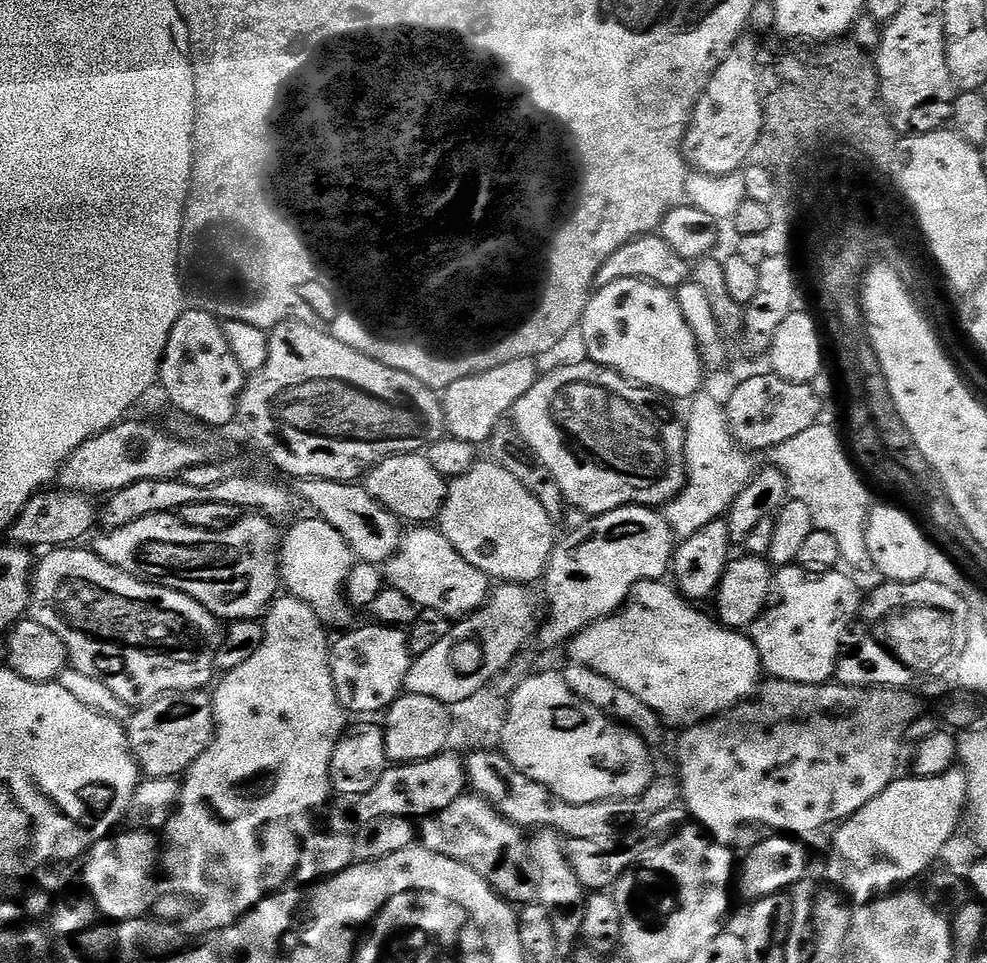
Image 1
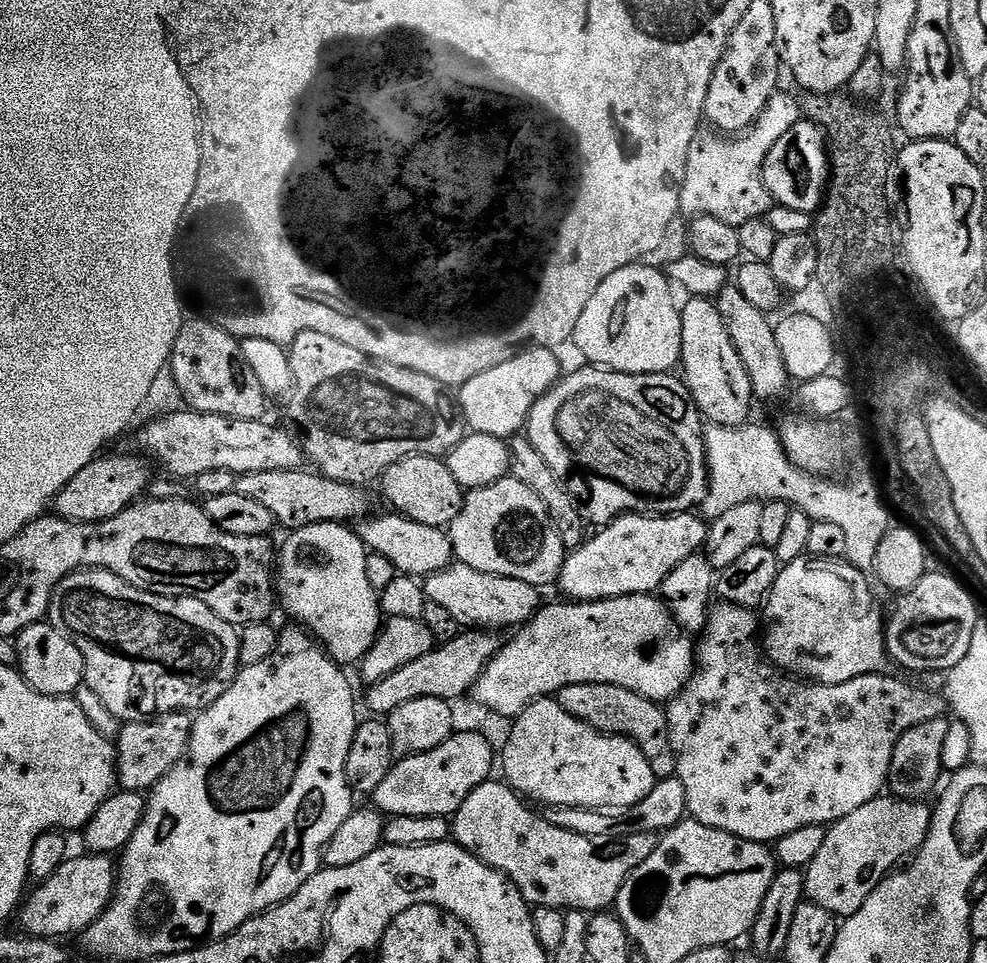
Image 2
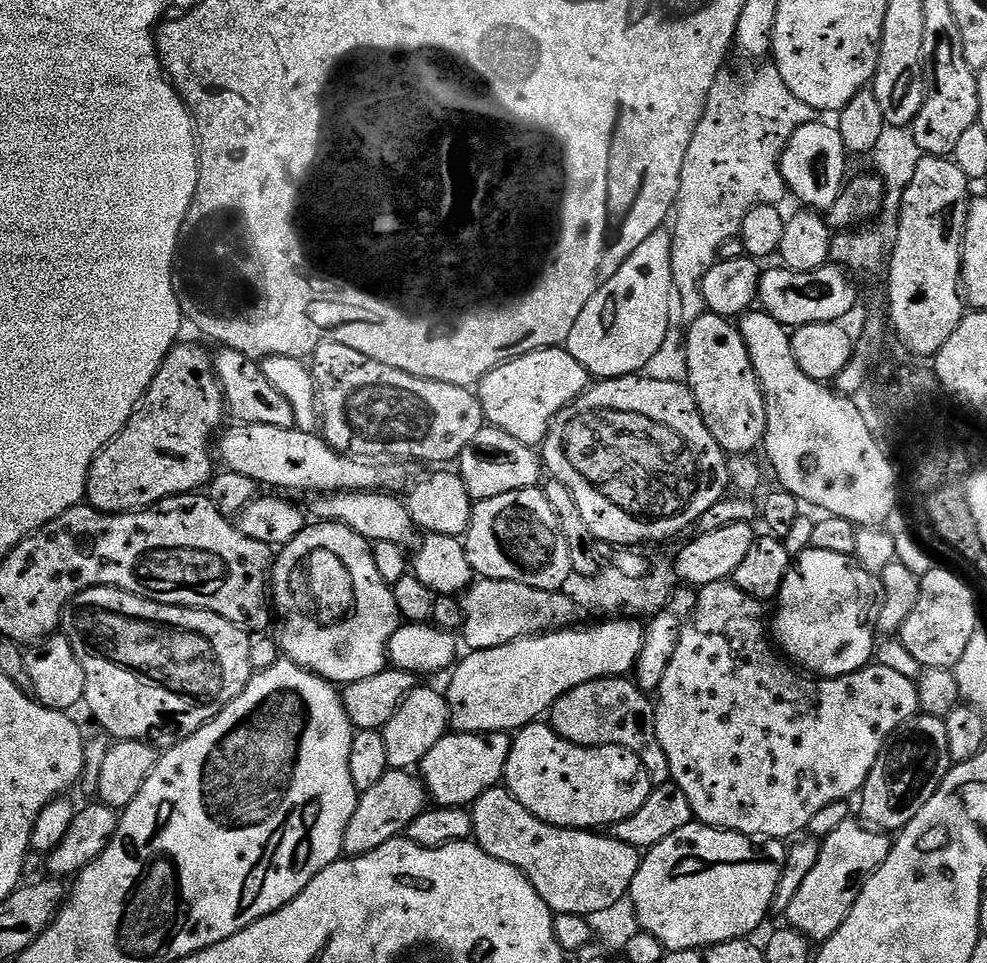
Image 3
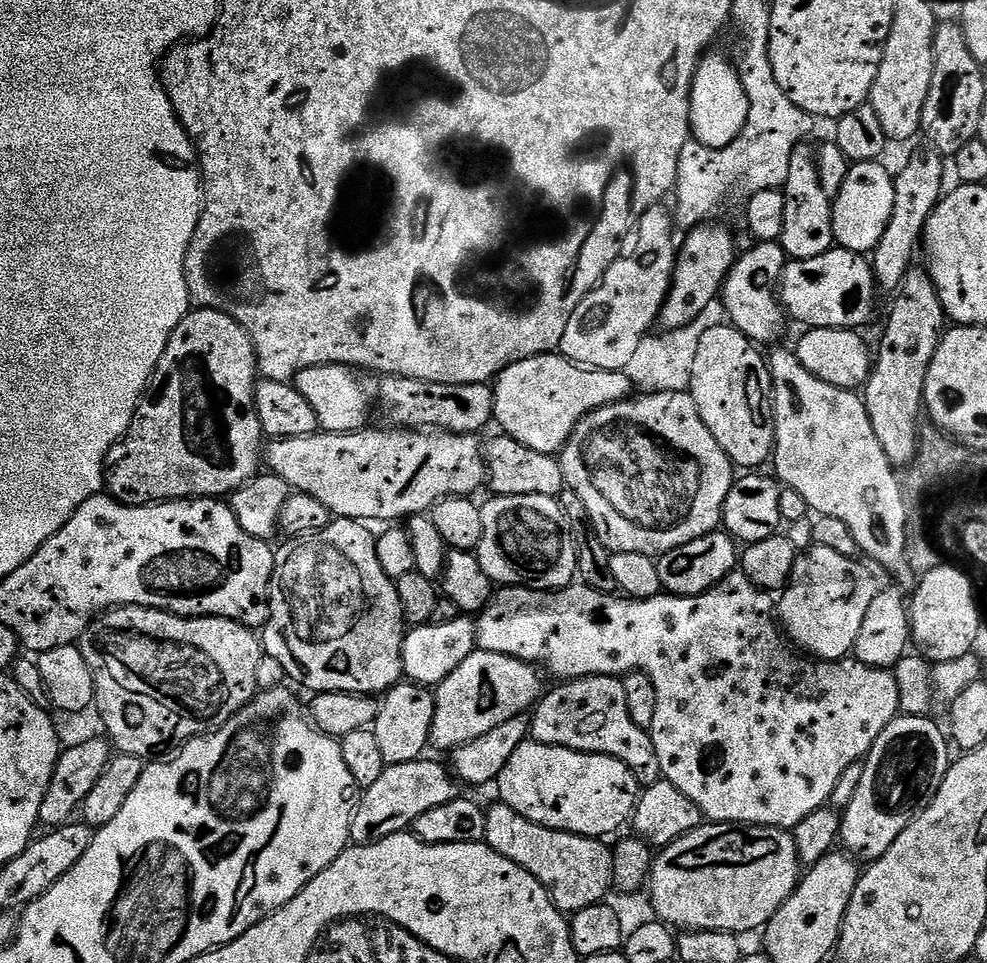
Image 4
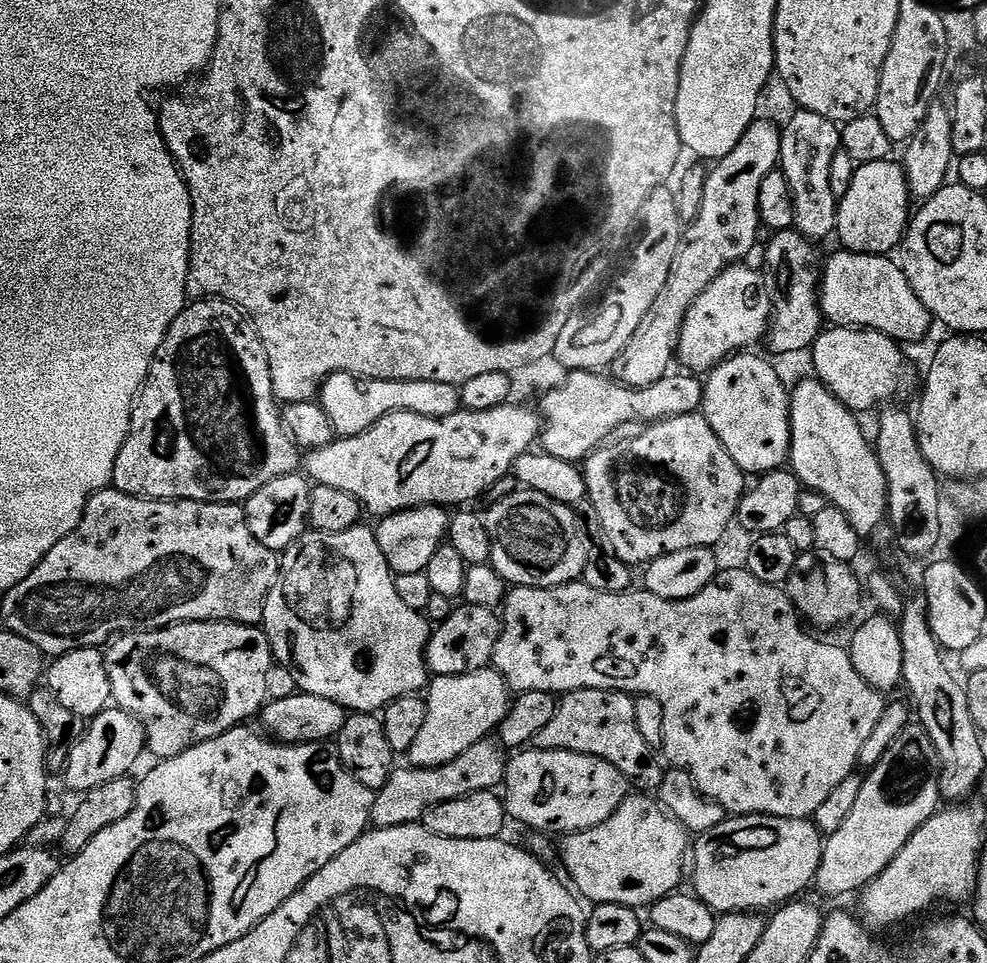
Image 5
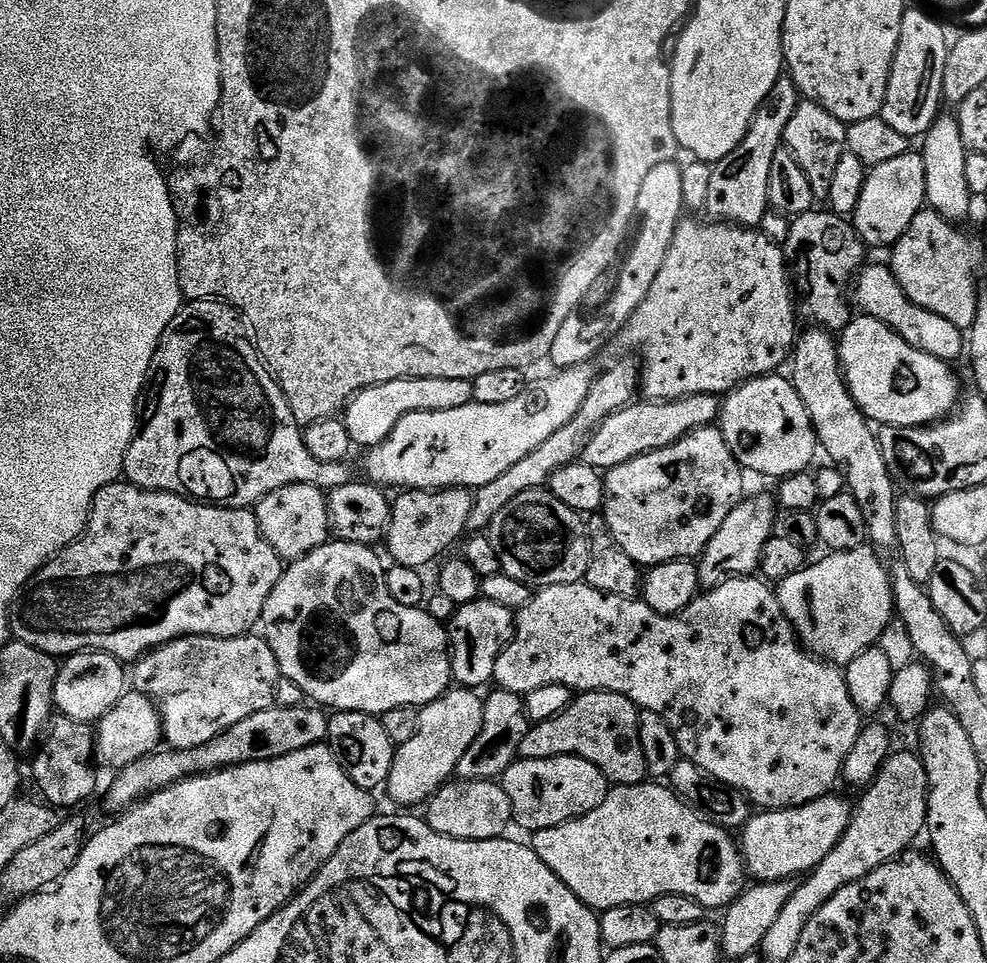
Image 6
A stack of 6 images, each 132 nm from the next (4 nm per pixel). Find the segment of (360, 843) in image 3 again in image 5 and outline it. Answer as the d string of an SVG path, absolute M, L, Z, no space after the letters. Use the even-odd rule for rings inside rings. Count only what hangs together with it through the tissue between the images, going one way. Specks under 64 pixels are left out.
M489 738L478 741L466 750L466 754L458 754L454 762L446 762L440 768L397 767L391 778L376 792L371 823L377 828L418 824L431 808L442 806L442 802L454 802L463 796L499 789L504 783L508 762L505 749L495 739Z

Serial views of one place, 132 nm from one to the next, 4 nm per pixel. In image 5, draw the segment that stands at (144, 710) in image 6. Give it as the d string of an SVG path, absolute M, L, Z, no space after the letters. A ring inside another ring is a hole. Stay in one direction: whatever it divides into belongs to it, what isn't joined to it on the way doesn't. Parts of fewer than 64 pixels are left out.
M109 706L97 716L93 716L90 723L85 727L84 737L68 751L68 761L64 763L62 775L64 780L79 794L87 794L102 786L106 782L114 782L118 778L129 775L132 767L140 760L140 755L145 755L146 741L144 738L144 727L138 718L134 718L129 712L122 711L121 708Z

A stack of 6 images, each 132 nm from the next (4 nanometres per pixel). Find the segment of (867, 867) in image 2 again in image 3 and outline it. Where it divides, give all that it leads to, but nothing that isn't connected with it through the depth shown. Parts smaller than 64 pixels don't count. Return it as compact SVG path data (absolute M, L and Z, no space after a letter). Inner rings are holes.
M856 818L842 822L838 830L823 837L814 870L810 870L806 882L802 882L798 894L794 894L794 902L790 902L787 923L813 942L829 940L838 926L846 922L862 886L882 866L882 862L886 862L891 849L892 840L883 831L865 826Z

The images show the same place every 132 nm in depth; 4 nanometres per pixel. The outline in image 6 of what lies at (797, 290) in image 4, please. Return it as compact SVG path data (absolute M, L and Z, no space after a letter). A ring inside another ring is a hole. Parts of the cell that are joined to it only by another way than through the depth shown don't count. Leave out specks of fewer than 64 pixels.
M869 263L854 281L855 307L863 315L878 318L878 322L890 326L890 330L894 330L903 340L910 342L914 350L922 350L934 358L949 362L955 362L959 356L961 359L966 352L965 329L954 326L954 322L946 322L946 318L910 302L887 263L871 264Z

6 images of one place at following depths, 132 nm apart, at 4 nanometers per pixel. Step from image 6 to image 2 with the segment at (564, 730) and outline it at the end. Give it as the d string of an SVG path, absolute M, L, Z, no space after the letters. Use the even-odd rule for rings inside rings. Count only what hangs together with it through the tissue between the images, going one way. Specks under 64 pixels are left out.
M579 684L566 686L556 693L555 700L574 719L588 724L603 736L621 736L638 746L650 762L657 781L670 780L676 775L676 756L668 741L668 718L665 709L655 700L647 700L622 686L609 684Z

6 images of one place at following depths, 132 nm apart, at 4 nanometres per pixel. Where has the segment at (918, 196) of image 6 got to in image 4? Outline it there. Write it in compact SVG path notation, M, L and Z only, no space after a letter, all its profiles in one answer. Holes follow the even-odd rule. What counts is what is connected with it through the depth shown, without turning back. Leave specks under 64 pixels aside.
M880 160L853 163L846 174L846 182L842 182L842 190L838 190L832 201L835 243L851 252L871 254L878 242L882 242L882 234L886 234L890 214L894 214L893 173L888 173L887 166Z

